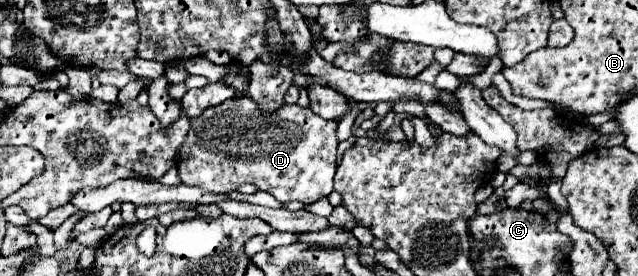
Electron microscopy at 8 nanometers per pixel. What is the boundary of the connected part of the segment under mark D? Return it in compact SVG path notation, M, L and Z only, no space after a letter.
M250 96L232 98L204 110L204 114L196 118L190 118L190 132L180 146L178 176L188 186L216 190L220 194L230 194L238 190L240 184L248 182L256 184L262 192L272 194L278 202L298 200L302 204L314 204L332 192L338 150L338 138L334 136L336 126L334 120L326 120L298 104L282 104L270 114L260 110Z

